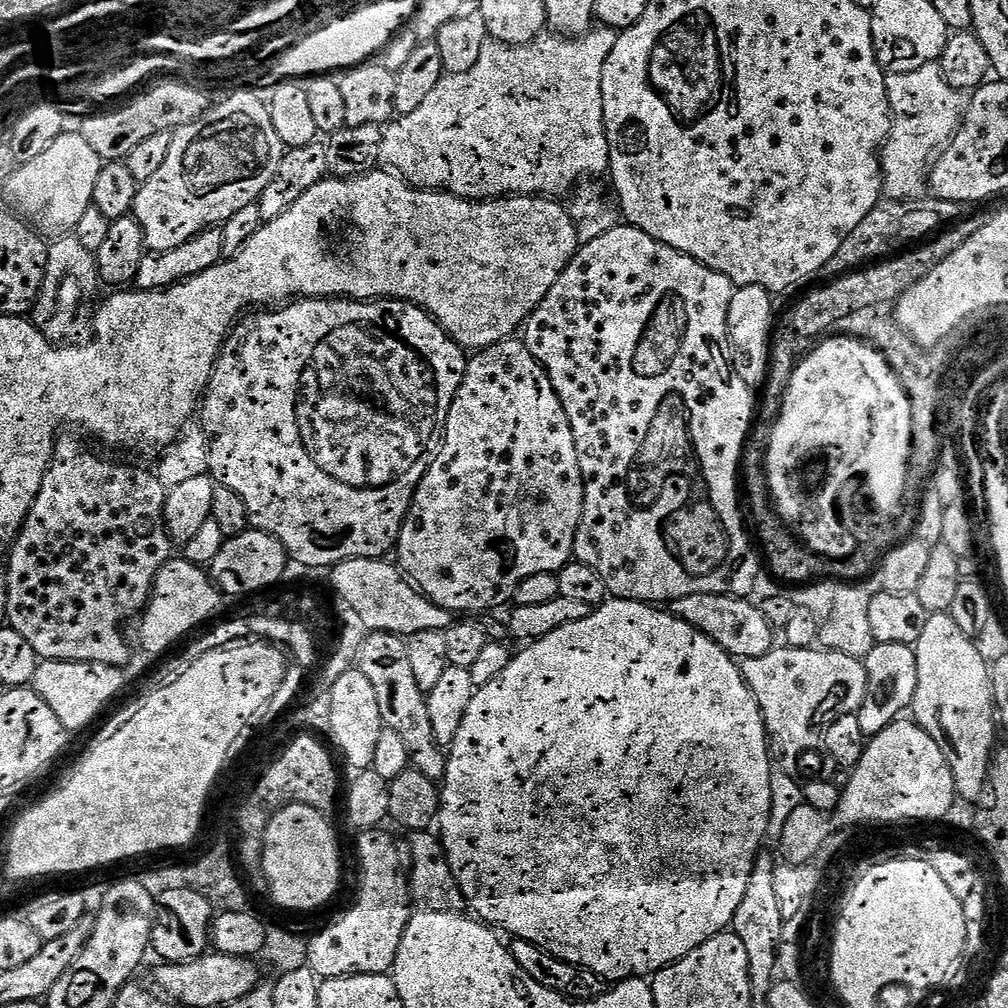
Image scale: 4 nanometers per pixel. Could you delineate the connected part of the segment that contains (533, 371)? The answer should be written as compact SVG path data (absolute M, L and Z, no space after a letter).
M513 338L511 340L503 340L489 348L479 349L469 359L466 366L466 374L462 378L462 386L457 390L454 402L450 406L450 414L446 422L446 430L444 431L444 445L440 448L438 458L434 458L434 462L430 466L430 470L422 478L422 482L416 485L416 493L412 499L412 505L408 511L408 517L404 519L404 524L400 528L400 539L396 541L394 549L395 559L398 561L399 567L402 569L405 576L424 593L427 600L433 600L438 606L442 606L447 612L453 614L480 614L476 612L484 612L487 608L500 608L507 600L511 601L515 597L516 591L520 583L526 578L530 578L530 574L546 574L547 572L559 573L560 569L565 568L573 559L576 551L576 535L578 534L578 526L580 520L584 516L584 475L580 469L578 462L578 450L574 442L574 430L570 426L570 418L566 414L566 410L562 406L562 402L558 398L558 394L554 390L554 386L550 382L548 372L538 362L538 358L534 358L534 354L530 354L530 350L525 346L523 339Z

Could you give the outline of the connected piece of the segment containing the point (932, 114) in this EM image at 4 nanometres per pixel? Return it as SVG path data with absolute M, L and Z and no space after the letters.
M939 63L927 64L906 74L886 75L892 129L880 153L884 170L884 196L890 200L914 200L925 195L934 157L952 139L964 118L965 93L950 86Z

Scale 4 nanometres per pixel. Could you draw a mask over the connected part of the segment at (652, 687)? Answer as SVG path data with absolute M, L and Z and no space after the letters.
M609 599L599 605L586 618L578 622L570 622L541 640L531 641L521 652L513 655L510 666L494 678L494 682L486 682L486 686L476 689L474 698L470 698L470 706L466 710L466 718L462 718L462 726L458 729L458 738L454 738L451 748L447 749L446 759L448 765L444 771L442 787L440 788L440 815L438 817L438 835L444 841L444 849L448 855L450 866L454 870L454 878L458 878L458 886L462 890L467 907L483 923L499 930L501 933L509 932L509 937L526 942L534 942L542 950L562 958L566 962L576 964L579 968L590 970L609 982L623 982L633 978L651 978L666 966L676 964L686 954L698 950L702 942L714 938L720 932L731 929L734 914L738 914L738 906L742 906L742 898L746 898L746 886L750 886L752 871L756 865L756 858L765 847L764 839L770 836L772 826L772 790L770 778L774 771L772 756L768 753L770 741L768 730L764 725L762 710L750 686L744 680L741 665L714 640L686 622L682 618L673 616L671 611L664 612L660 606L642 600Z

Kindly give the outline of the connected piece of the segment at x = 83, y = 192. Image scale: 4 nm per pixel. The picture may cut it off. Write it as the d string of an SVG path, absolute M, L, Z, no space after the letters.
M79 134L62 135L56 139L54 146L42 150L38 158L23 161L7 180L8 200L13 204L11 207L45 237L59 238L71 233L86 208L92 206L94 182L100 173L101 163L99 154L90 142L86 142L86 138Z

